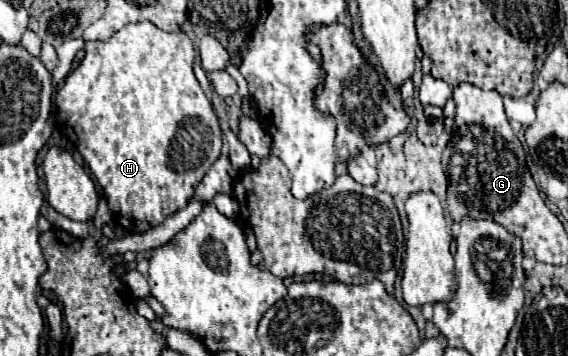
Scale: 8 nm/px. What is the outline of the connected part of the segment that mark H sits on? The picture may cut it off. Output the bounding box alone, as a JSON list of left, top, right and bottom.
[55,23,221,233]

